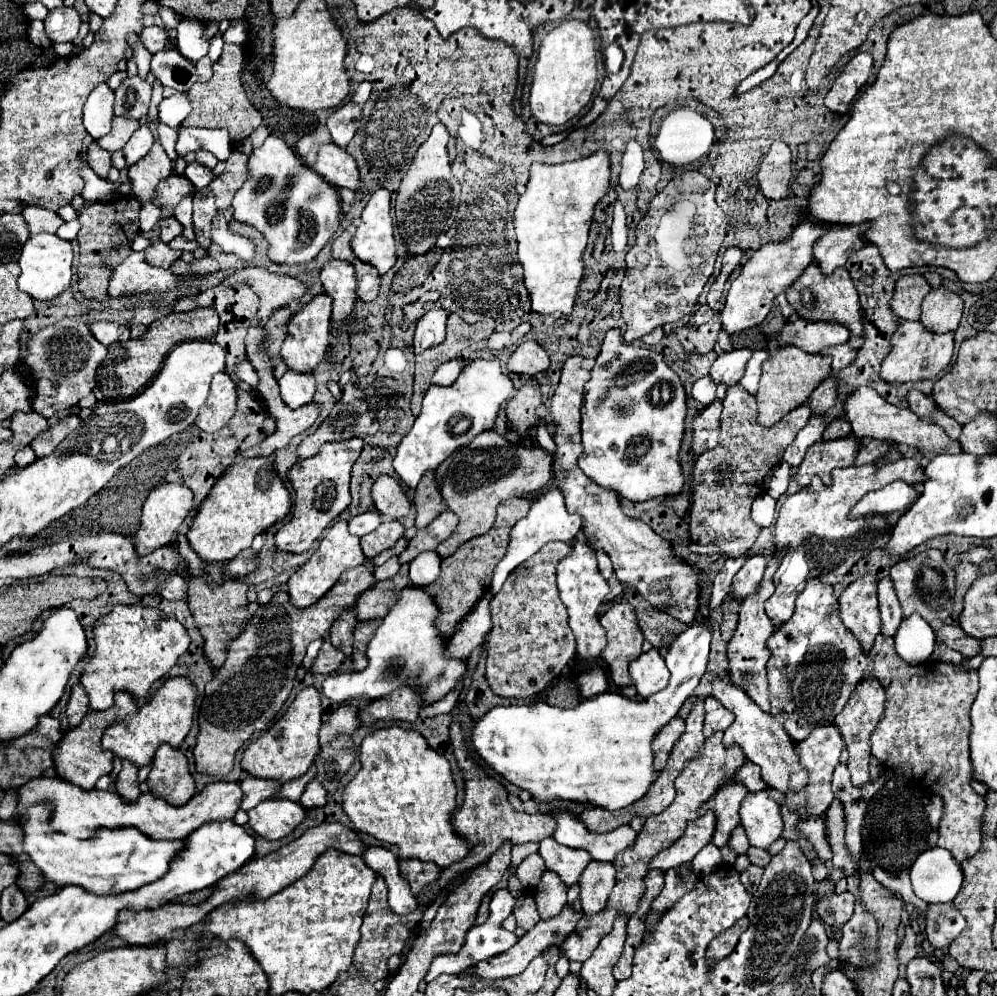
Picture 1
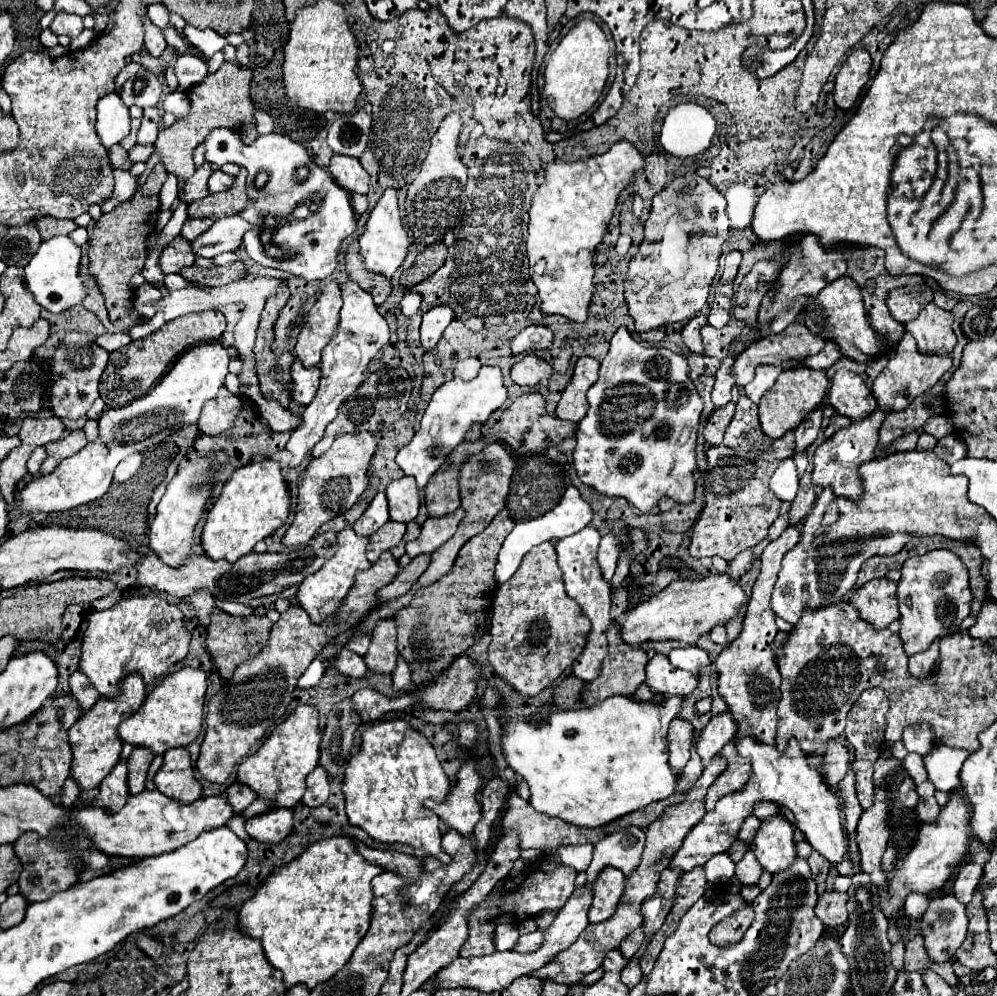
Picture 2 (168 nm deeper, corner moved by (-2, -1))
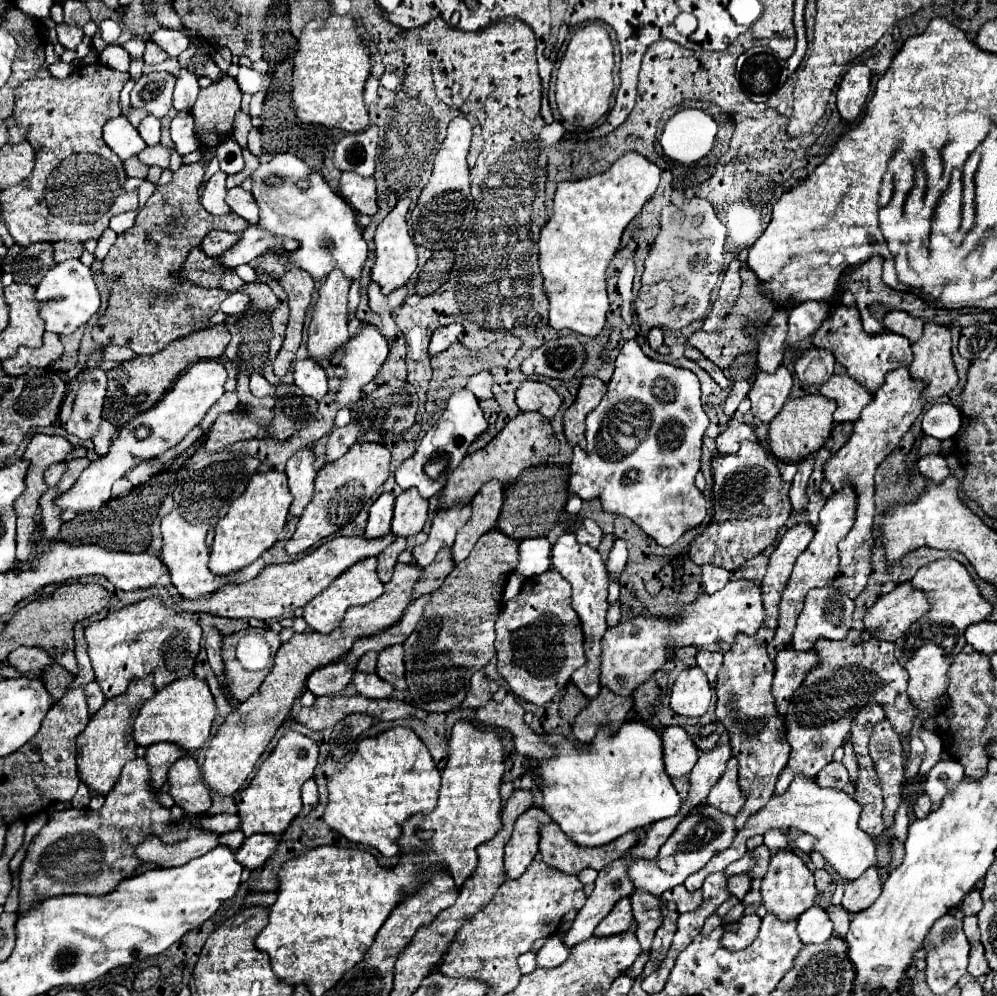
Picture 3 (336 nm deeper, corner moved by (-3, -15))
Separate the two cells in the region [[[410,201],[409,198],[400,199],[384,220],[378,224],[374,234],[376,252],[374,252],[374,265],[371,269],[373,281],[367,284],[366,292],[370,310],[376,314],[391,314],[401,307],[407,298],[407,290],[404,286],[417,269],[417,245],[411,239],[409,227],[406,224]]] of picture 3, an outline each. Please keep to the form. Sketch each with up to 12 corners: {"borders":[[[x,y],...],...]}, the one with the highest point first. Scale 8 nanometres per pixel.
{"borders":[[[400,199],[374,234],[371,279],[383,294],[417,269],[417,245]],[[377,282],[366,287],[370,310],[393,313],[407,298],[405,287],[383,294]]]}

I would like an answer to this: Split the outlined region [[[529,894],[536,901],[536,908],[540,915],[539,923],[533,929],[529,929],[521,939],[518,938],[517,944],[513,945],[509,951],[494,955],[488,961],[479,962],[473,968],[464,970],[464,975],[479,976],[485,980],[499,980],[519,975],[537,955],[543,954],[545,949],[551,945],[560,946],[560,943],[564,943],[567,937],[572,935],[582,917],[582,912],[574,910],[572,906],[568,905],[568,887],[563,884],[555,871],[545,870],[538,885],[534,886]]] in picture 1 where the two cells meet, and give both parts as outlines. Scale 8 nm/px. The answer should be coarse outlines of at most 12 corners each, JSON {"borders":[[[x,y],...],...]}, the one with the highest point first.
{"borders":[[[545,870],[529,894],[540,920],[557,916],[568,905],[568,887]],[[565,905],[529,929],[509,951],[464,975],[499,980],[519,975],[545,949],[576,929],[580,910]]]}

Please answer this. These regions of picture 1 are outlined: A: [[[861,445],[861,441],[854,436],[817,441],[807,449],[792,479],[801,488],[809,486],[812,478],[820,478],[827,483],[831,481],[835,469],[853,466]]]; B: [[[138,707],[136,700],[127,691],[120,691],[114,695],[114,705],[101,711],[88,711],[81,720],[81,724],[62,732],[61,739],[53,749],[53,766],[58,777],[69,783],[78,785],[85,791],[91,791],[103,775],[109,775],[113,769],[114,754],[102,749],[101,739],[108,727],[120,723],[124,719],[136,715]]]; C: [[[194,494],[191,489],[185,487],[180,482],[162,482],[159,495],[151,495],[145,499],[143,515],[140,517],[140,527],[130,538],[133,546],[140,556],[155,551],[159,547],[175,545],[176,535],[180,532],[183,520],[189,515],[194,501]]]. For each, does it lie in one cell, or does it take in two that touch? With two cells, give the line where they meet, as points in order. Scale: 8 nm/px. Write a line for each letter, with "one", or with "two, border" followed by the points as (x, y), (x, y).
A: one
B: one
C: one

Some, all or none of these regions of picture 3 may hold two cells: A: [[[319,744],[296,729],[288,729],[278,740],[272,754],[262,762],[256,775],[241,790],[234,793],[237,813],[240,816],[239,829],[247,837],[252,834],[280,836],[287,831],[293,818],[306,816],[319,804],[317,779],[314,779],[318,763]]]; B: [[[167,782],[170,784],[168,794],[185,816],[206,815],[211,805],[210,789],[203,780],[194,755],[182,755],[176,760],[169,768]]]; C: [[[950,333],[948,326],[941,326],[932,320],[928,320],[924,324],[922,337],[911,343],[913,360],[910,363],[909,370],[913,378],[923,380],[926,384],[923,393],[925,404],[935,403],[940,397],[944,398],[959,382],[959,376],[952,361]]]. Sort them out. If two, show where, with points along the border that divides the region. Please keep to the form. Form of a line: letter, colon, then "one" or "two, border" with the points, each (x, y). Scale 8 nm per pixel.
A: two, border (313, 778), (310, 778), (300, 788), (302, 804), (300, 813)
B: one
C: one

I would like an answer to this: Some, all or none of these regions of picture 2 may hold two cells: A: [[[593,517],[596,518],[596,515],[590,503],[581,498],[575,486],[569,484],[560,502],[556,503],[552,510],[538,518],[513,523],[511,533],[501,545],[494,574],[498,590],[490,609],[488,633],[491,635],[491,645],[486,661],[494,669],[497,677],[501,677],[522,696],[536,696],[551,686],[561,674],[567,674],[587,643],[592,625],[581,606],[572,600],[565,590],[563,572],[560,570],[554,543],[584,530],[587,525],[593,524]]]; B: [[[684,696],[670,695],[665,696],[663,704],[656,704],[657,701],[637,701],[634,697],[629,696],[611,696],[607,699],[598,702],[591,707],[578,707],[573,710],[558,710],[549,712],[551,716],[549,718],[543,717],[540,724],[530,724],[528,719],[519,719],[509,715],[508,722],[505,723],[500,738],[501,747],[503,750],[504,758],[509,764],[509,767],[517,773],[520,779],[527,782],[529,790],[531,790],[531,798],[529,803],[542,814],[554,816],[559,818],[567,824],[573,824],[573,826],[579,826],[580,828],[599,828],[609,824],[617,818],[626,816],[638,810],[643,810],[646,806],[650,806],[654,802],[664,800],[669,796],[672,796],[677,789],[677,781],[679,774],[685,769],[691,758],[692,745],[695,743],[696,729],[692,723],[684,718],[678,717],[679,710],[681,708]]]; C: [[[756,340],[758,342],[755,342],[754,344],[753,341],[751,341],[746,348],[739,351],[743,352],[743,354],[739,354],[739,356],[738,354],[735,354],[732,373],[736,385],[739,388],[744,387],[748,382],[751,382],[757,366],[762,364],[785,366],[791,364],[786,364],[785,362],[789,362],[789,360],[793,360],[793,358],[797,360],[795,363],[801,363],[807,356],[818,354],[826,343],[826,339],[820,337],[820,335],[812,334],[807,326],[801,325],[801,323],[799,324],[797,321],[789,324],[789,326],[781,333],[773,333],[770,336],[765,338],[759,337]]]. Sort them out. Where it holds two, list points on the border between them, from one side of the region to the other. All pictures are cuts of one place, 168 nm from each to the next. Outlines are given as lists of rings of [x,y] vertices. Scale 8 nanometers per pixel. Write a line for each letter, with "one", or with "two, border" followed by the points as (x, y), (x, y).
A: two, border (553, 543), (551, 541), (543, 541), (535, 545), (522, 558), (511, 577), (498, 585)
B: two, border (677, 717), (668, 724), (666, 737), (667, 762), (677, 774)
C: one

